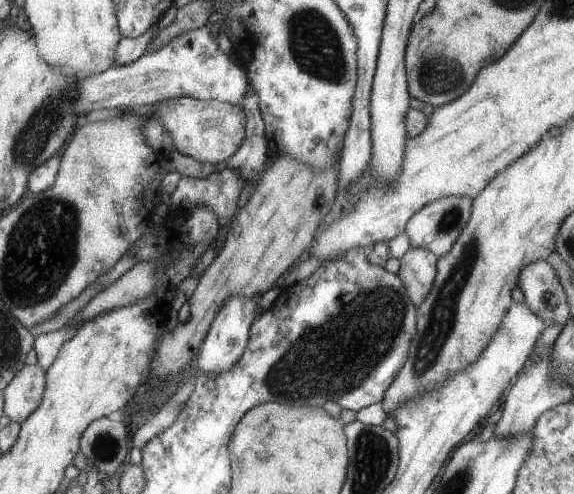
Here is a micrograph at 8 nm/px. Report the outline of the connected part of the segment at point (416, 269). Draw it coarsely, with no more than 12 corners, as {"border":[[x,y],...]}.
{"border":[[412,246],[400,276],[411,302],[421,306],[434,285],[437,255]]}

